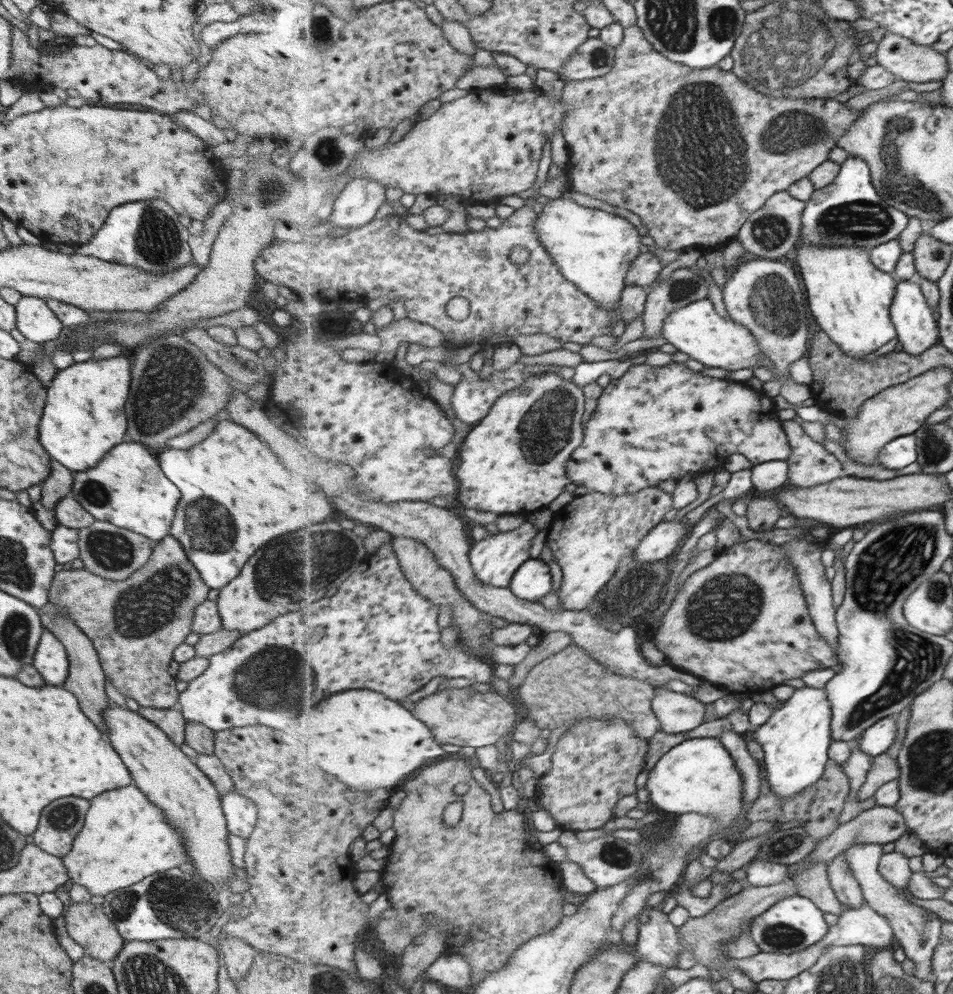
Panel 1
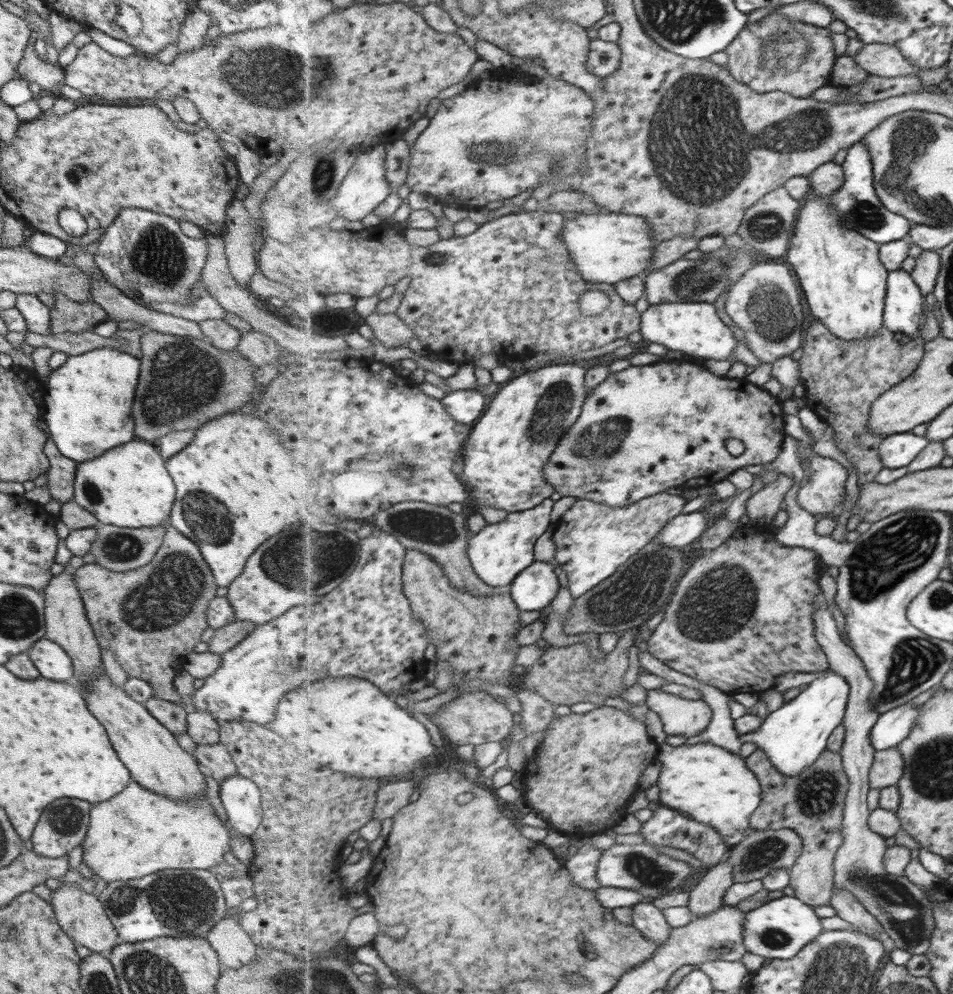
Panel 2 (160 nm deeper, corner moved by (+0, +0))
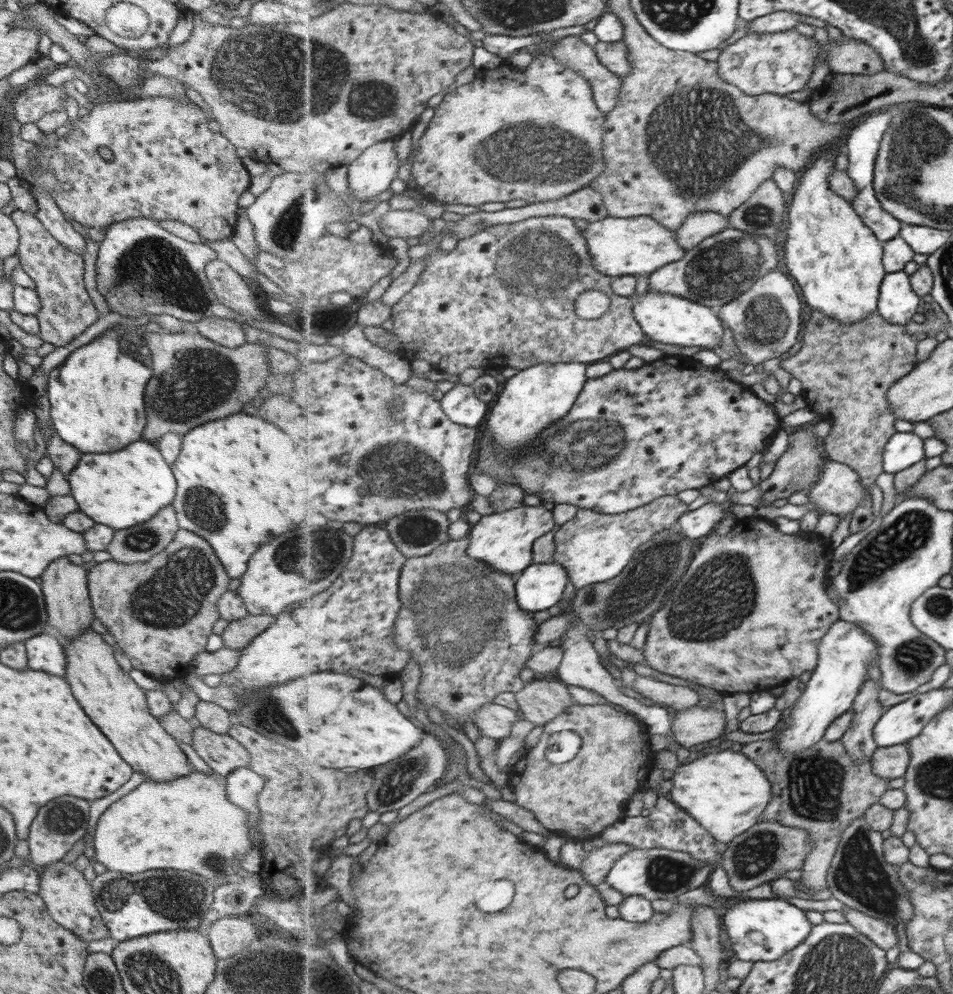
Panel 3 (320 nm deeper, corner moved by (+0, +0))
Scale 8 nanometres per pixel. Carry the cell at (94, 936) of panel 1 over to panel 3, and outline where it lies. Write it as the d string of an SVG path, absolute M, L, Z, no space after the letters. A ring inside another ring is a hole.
M61 861L43 865L38 872L39 888L36 892L43 901L49 917L65 930L71 931L79 940L89 942L109 937L103 920L95 906L94 895L90 883L85 881L73 863Z

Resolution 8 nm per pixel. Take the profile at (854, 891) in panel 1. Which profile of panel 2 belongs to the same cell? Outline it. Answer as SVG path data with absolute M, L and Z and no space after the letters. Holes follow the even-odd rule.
M836 888L829 905L841 919L853 925L859 932L883 933L884 928L881 922L854 897L852 892L844 890L844 888Z

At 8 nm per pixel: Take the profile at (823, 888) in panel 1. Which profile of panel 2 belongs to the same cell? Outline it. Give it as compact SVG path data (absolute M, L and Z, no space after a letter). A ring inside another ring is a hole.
M757 747L747 758L747 766L758 775L762 784L762 805L751 818L750 827L753 830L780 830L790 829L798 832L804 840L804 852L798 862L790 869L790 887L794 889L797 898L803 899L809 906L827 906L830 904L835 893L834 886L834 863L833 858L844 843L843 824L844 811L846 810L846 799L850 788L850 778L844 769L841 752L825 750L822 756L815 762L813 768L809 768L802 775L792 777L779 772L772 763L769 755Z

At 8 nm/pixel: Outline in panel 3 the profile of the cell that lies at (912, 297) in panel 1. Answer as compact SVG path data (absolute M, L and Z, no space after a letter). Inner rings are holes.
M888 272L883 279L882 294L879 297L878 314L890 324L903 324L918 319L919 296L912 287L910 274L907 272Z

